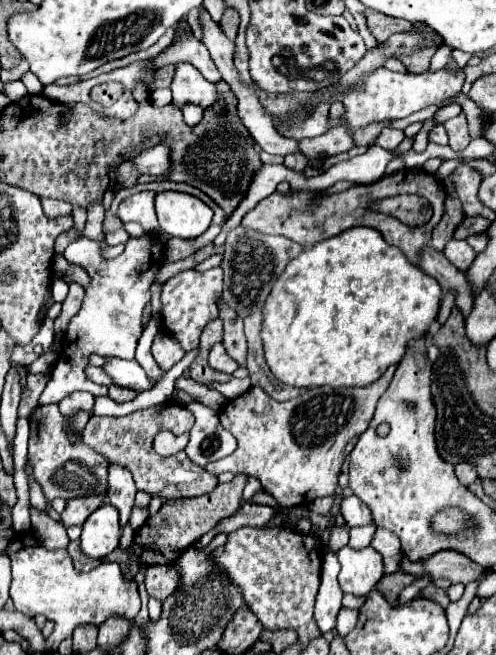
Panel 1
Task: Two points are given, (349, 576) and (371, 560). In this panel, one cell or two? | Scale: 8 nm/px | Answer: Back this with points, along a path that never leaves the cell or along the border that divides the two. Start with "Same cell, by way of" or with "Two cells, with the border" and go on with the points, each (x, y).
Same cell, by way of (358, 565)

